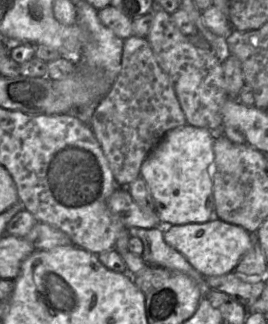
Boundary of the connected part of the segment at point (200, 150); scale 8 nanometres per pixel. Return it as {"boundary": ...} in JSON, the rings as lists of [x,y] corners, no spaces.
{"boundary":[[[185,124],[167,132],[142,163],[140,176],[149,187],[162,226],[206,223],[214,217],[212,166],[215,136],[212,131]]]}

